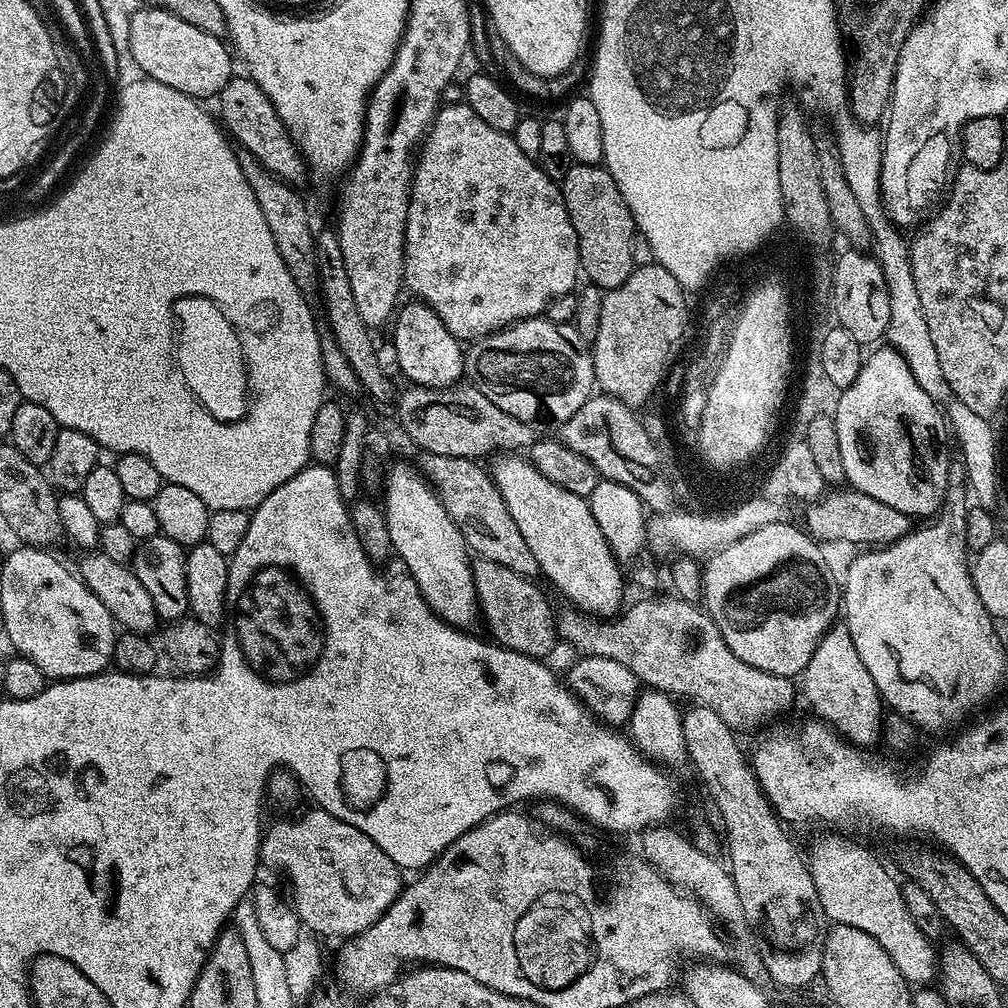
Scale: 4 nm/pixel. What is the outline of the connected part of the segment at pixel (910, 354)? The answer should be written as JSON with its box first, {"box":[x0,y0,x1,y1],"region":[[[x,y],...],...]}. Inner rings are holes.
{"box":[880,264,954,404],"region":[[[880,264],[880,268],[886,280],[887,293],[890,294],[891,320],[885,339],[891,347],[902,354],[920,388],[925,390],[936,404],[939,404],[944,398],[953,396],[954,390],[950,389],[950,384],[942,375],[938,352],[930,339],[929,326],[926,325],[925,315],[922,314],[921,298],[918,296],[917,287],[914,286],[913,272],[908,273],[908,280],[892,280],[892,276],[888,276],[888,264]]]}

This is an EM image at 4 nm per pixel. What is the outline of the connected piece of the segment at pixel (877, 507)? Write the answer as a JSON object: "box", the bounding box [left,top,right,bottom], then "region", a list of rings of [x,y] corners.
{"box":[803,486,913,546],"region":[[[840,486],[835,490],[825,491],[819,499],[811,501],[804,512],[803,527],[809,536],[817,542],[829,540],[832,544],[864,544],[860,546],[883,546],[901,540],[913,531],[913,517],[862,494],[851,486]]]}

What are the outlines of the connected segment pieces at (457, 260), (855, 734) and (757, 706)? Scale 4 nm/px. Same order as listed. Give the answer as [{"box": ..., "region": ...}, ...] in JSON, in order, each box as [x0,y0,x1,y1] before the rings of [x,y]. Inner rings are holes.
[{"box":[404,102,581,342],"region":[[[466,102],[460,104],[445,103],[432,120],[432,127],[422,141],[418,159],[412,173],[412,193],[406,214],[406,242],[404,243],[404,288],[412,291],[415,299],[423,300],[431,306],[434,314],[446,322],[446,330],[454,334],[461,342],[471,342],[481,336],[489,336],[500,328],[517,324],[519,320],[529,320],[532,316],[547,313],[550,302],[554,298],[562,298],[562,294],[572,292],[577,287],[576,276],[581,275],[580,251],[578,238],[574,234],[574,226],[568,217],[564,199],[557,181],[552,180],[540,169],[533,157],[522,154],[518,150],[518,142],[507,132],[494,130],[494,126],[486,126],[474,110]]]},{"box":[802,622,882,746],"region":[[[836,622],[818,642],[810,662],[802,673],[802,696],[808,699],[815,715],[832,725],[849,744],[872,746],[881,739],[882,701],[870,670],[854,650],[854,638],[843,622]]]},{"box":[556,594,798,730],"region":[[[667,594],[668,596],[656,596],[653,600],[636,600],[632,605],[629,603],[615,618],[601,618],[598,616],[588,616],[586,613],[580,611],[578,608],[571,606],[564,606],[564,609],[559,609],[556,612],[556,630],[561,641],[564,640],[572,648],[577,648],[579,655],[583,656],[597,656],[598,658],[612,658],[616,662],[620,662],[626,668],[632,671],[641,685],[647,686],[649,689],[657,692],[666,692],[673,698],[681,698],[680,696],[689,696],[692,702],[706,706],[710,710],[714,710],[714,714],[718,714],[718,718],[722,718],[722,722],[726,722],[734,730],[741,730],[740,728],[756,728],[759,724],[767,725],[773,719],[772,715],[780,718],[784,711],[792,704],[792,699],[798,696],[798,688],[796,688],[791,679],[786,676],[779,676],[778,674],[770,674],[766,670],[758,670],[754,666],[750,666],[746,662],[742,662],[742,658],[738,658],[738,654],[734,654],[734,650],[730,650],[730,646],[726,646],[726,642],[722,638],[722,634],[718,630],[718,626],[708,617],[708,613],[704,611],[703,607],[697,606],[691,600],[681,600],[675,594]]]}]

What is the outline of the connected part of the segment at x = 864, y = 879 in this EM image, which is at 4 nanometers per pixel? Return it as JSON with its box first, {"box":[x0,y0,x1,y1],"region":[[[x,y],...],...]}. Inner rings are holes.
{"box":[808,834,938,986],"region":[[[828,834],[824,836],[812,848],[808,869],[814,878],[814,890],[818,890],[818,902],[820,911],[825,921],[842,926],[854,926],[854,930],[866,930],[886,954],[890,954],[890,962],[898,966],[898,974],[907,980],[912,986],[928,986],[937,979],[938,976],[938,952],[933,941],[928,939],[926,934],[918,928],[917,922],[910,916],[903,901],[901,892],[901,881],[896,881],[888,873],[888,868],[871,852],[868,848],[863,848],[860,844],[854,844],[847,835]]]}

